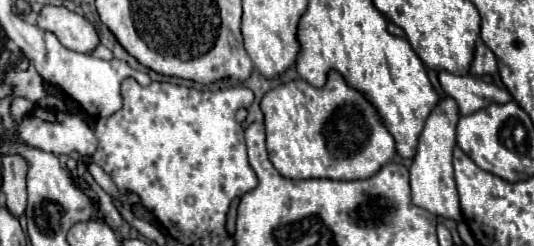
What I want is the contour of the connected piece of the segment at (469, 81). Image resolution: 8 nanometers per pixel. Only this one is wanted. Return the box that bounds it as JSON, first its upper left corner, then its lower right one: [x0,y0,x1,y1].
[438,70,510,116]

